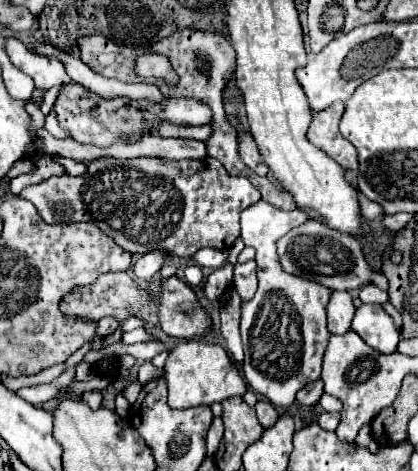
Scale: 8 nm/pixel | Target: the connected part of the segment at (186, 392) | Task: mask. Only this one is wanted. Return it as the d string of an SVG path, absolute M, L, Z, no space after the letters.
M185 341L173 347L165 363L165 379L169 385L169 405L175 409L213 405L247 391L247 383L229 353L221 345L207 341Z

